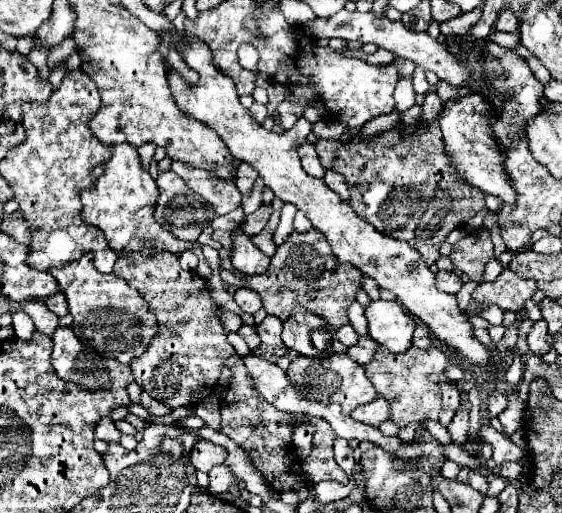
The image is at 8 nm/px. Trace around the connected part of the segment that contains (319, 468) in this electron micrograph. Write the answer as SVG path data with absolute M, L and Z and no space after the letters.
M294 415L294 417L298 417L296 425L312 423L316 427L314 447L302 465L306 477L314 483L320 483L320 481L338 481L342 485L350 483L350 477L338 465L334 465L332 441L336 439L336 433L332 431L332 427L328 427L328 423L324 423L324 419L316 419L316 417L308 417L308 415Z

